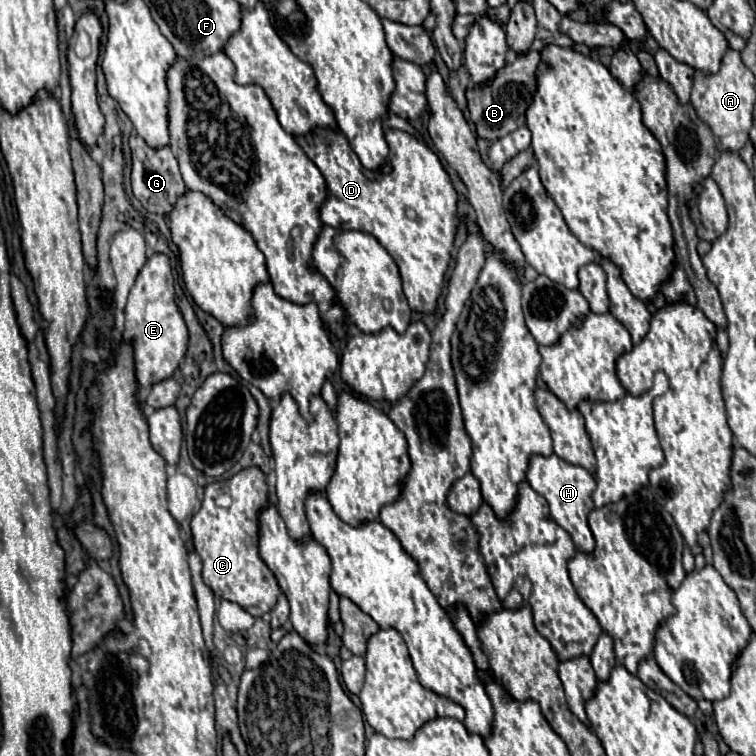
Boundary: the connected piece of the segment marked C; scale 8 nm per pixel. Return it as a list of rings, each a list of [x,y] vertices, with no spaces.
[[[258,467],[242,469],[230,479],[204,489],[200,511],[192,517],[194,549],[202,557],[202,579],[216,597],[238,603],[254,617],[270,613],[280,595],[274,573],[258,555],[258,511],[268,503],[266,477]]]

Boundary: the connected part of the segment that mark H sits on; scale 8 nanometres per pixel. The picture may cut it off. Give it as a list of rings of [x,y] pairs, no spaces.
[[[532,455],[528,473],[526,473],[526,481],[538,495],[542,495],[548,501],[550,519],[554,523],[558,523],[564,531],[568,531],[576,549],[590,553],[590,549],[594,549],[594,537],[590,533],[586,517],[594,509],[594,503],[592,503],[592,493],[594,493],[594,485],[596,485],[594,475],[580,465],[572,465],[564,459],[560,459],[558,455],[550,455],[550,457]]]

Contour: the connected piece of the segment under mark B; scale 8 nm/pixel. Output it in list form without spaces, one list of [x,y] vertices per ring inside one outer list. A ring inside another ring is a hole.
[[[530,51],[520,57],[508,57],[506,65],[502,69],[498,69],[498,73],[488,83],[474,85],[474,87],[466,89],[470,121],[474,123],[474,131],[476,131],[478,139],[494,141],[494,139],[500,139],[524,125],[526,107],[532,99],[532,93],[536,91],[534,73],[536,73],[538,61],[540,61],[538,51]],[[494,81],[496,81],[496,85],[494,85]],[[494,87],[496,87],[496,93],[494,93]]]

